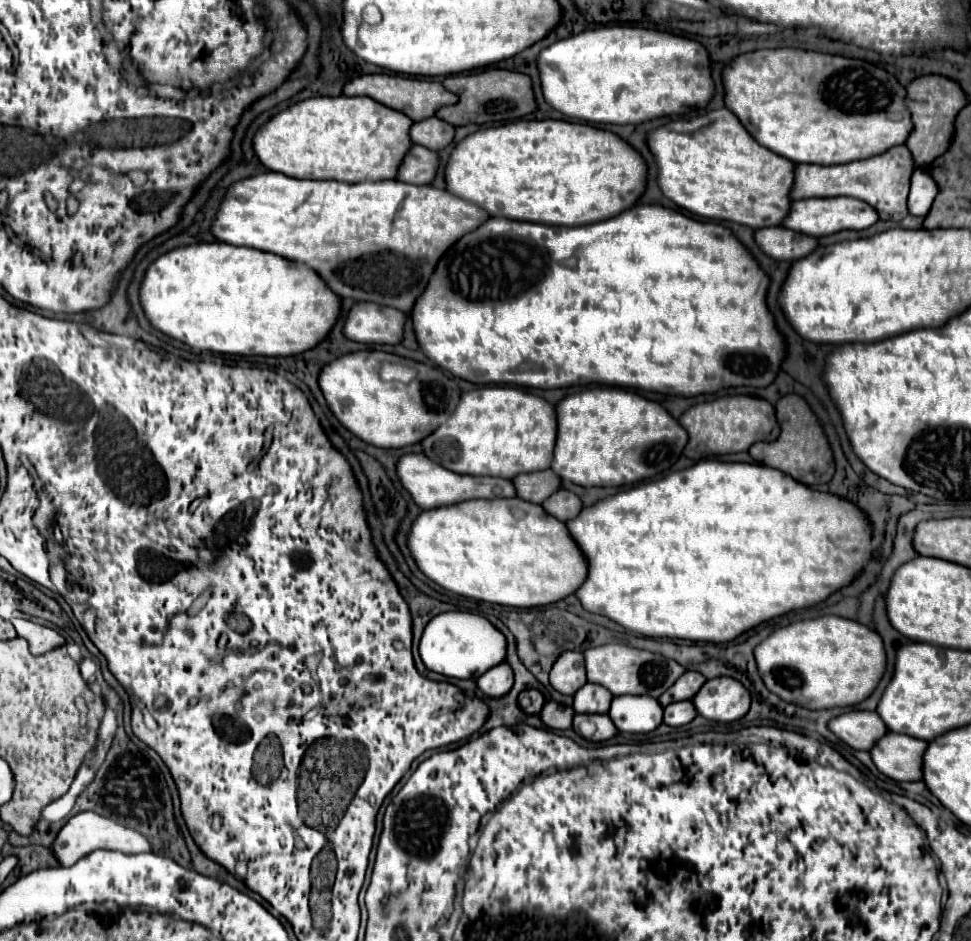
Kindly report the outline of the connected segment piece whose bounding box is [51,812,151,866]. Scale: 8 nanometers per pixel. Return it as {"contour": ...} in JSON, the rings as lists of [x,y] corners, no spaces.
{"contour":[[[81,812],[81,814],[71,816],[69,822],[59,830],[51,850],[61,866],[71,866],[79,858],[83,858],[95,850],[119,850],[125,854],[139,854],[139,852],[151,852],[151,846],[149,846],[145,836],[141,836],[139,832],[135,832],[131,828],[117,824],[111,818],[97,816],[95,812]]]}

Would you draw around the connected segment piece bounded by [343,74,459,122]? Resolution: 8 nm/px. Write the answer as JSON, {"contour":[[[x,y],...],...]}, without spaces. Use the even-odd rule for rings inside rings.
{"contour":[[[367,74],[351,80],[343,88],[345,96],[369,96],[389,108],[395,108],[403,114],[407,114],[413,122],[421,122],[425,118],[435,116],[435,112],[441,106],[449,106],[459,102],[459,96],[453,92],[445,90],[441,82],[431,82],[431,80],[417,80],[417,78],[407,78],[407,76],[395,76],[395,74]]]}

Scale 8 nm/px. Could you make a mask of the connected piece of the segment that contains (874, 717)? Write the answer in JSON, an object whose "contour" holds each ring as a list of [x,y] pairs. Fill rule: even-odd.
{"contour":[[[853,710],[833,718],[829,722],[829,728],[851,748],[867,752],[875,746],[875,740],[879,740],[879,736],[885,736],[889,732],[883,720],[879,720],[877,712],[863,710]]]}

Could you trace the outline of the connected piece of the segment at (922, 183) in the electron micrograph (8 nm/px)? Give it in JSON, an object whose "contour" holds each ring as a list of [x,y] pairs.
{"contour":[[[917,168],[911,178],[911,192],[909,192],[909,212],[915,216],[925,216],[937,196],[939,188],[927,168]]]}

